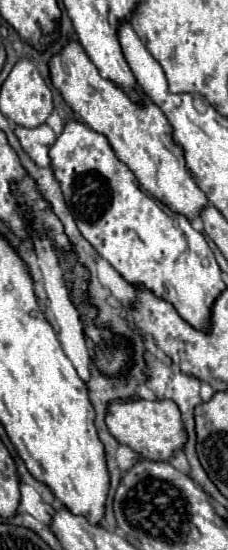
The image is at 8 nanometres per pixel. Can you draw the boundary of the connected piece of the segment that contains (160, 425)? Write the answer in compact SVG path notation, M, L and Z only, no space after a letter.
M115 401L109 405L105 423L119 443L131 447L149 461L169 461L185 447L185 425L181 423L181 411L177 411L177 405L169 401Z

